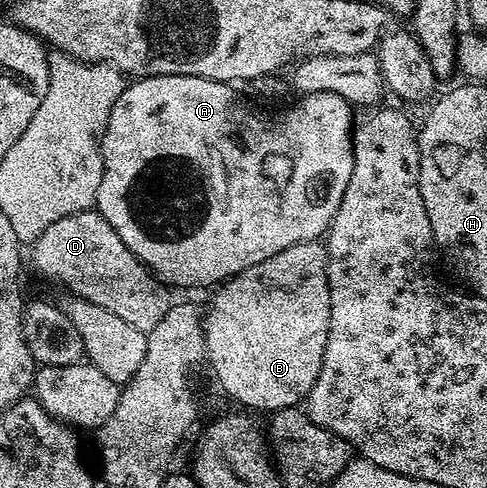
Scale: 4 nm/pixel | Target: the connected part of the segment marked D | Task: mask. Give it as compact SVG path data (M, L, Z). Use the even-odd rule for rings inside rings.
M98 210L73 213L69 217L61 217L61 221L53 221L53 225L49 225L49 229L39 235L32 251L35 252L31 259L41 274L71 287L72 296L93 301L93 305L101 305L101 309L117 313L121 321L129 321L129 325L142 331L147 331L150 324L165 317L173 302L173 296L170 295L172 292L148 271L147 266L129 249L129 245L125 245L125 241L117 237L117 229L113 229L113 225L109 225L109 221L105 221L105 217Z

